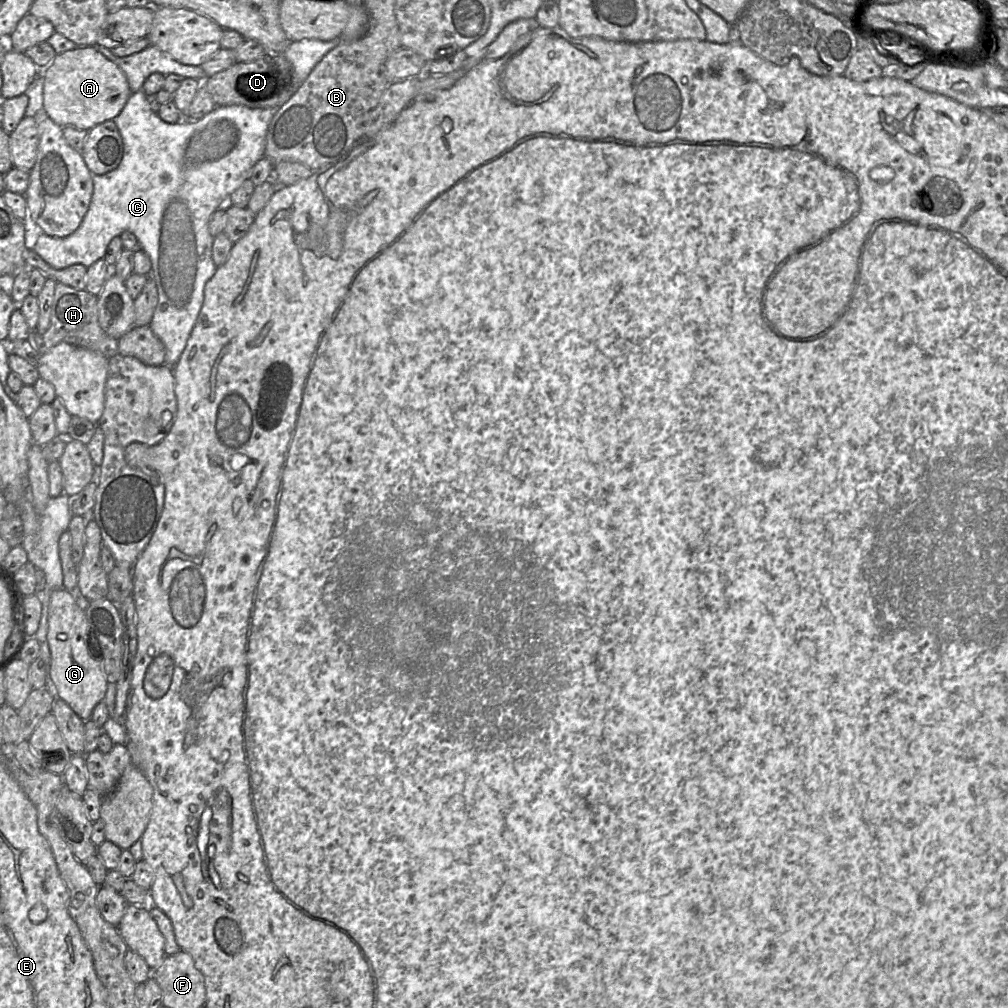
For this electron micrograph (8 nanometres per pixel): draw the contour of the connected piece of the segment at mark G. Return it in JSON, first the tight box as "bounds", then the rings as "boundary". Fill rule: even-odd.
{"bounds":[47,589,108,721],"boundary":[[[56,589],[50,594],[47,619],[47,642],[50,650],[49,677],[53,683],[55,697],[63,700],[82,720],[87,721],[91,718],[96,705],[104,702],[108,681],[101,659],[94,659],[88,652],[88,637],[91,631],[84,610],[84,601],[78,596],[77,591]]]}

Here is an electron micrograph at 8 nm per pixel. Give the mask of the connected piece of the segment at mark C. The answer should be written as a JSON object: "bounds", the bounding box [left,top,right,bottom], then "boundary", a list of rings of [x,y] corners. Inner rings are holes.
{"bounds":[32,45,279,367],"boundary":[[[149,45],[144,50],[125,57],[116,57],[110,49],[106,48],[103,55],[108,60],[115,63],[122,70],[127,78],[129,88],[132,92],[121,112],[113,119],[123,142],[123,156],[121,162],[115,169],[106,174],[92,174],[93,194],[91,202],[80,226],[72,234],[66,237],[54,237],[42,233],[39,235],[32,249],[46,263],[55,269],[63,269],[73,264],[81,264],[88,268],[97,260],[103,259],[107,246],[115,236],[120,237],[121,233],[124,231],[133,233],[139,242],[140,249],[142,249],[148,255],[151,261],[151,270],[147,274],[147,277],[152,278],[155,281],[158,291],[158,302],[149,327],[165,346],[165,364],[173,367],[184,351],[187,340],[199,315],[204,299],[205,284],[215,274],[217,269],[217,266],[212,259],[212,245],[214,237],[210,234],[208,228],[210,217],[217,209],[221,209],[226,205],[229,196],[245,180],[250,179],[253,167],[263,156],[265,156],[266,135],[268,127],[279,108],[250,108],[243,105],[216,106],[211,112],[207,113],[197,121],[191,121],[187,118],[183,118],[177,123],[169,124],[161,120],[161,118],[151,110],[146,100],[146,95],[151,94],[146,94],[141,90],[144,81],[153,73],[160,73],[164,76],[169,74],[177,74],[183,78],[193,78],[199,81],[204,81],[206,80],[207,76],[203,69],[200,66],[182,64],[175,60],[169,53],[160,50],[154,45]]]}

